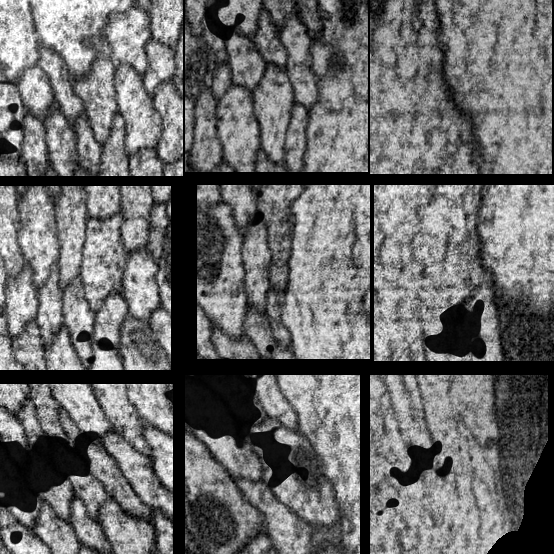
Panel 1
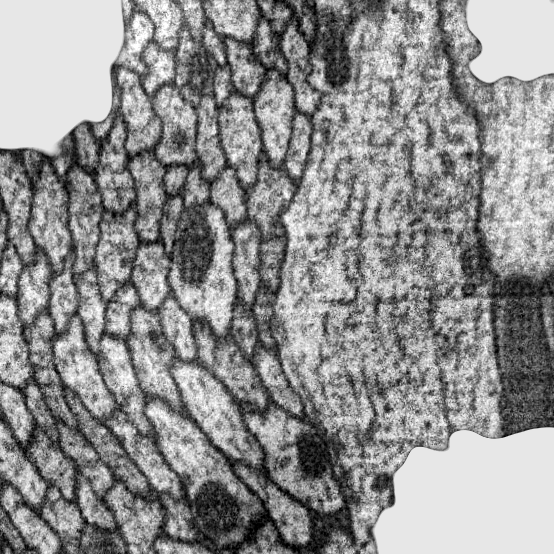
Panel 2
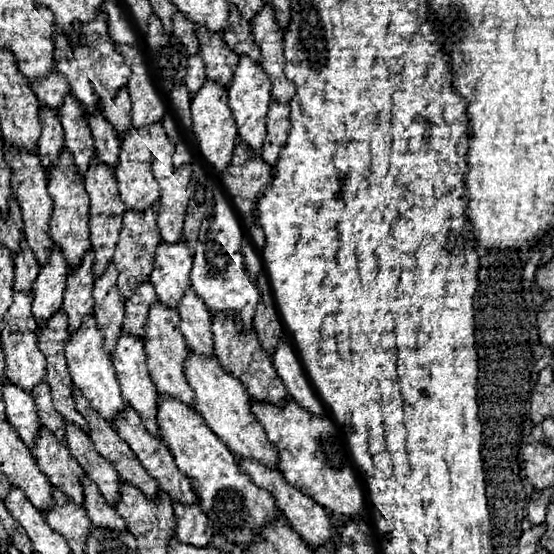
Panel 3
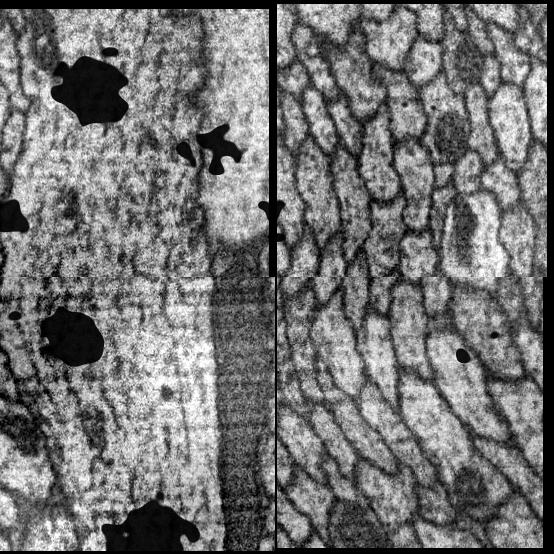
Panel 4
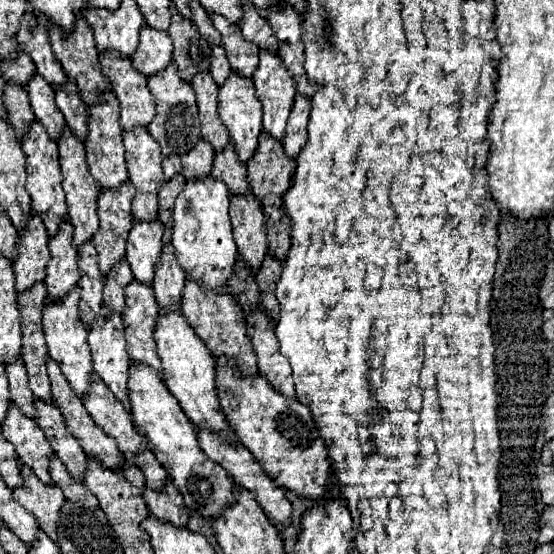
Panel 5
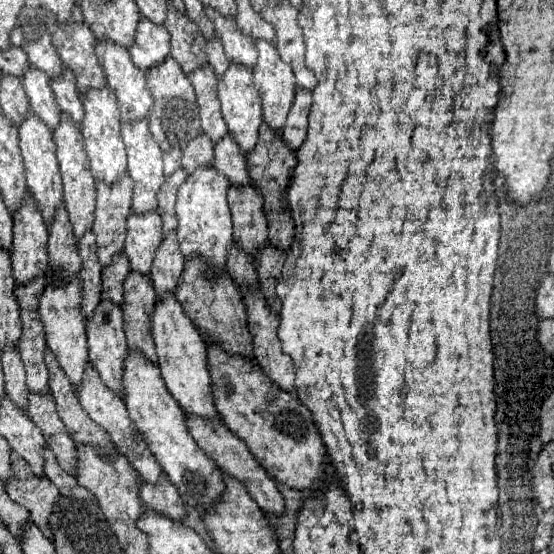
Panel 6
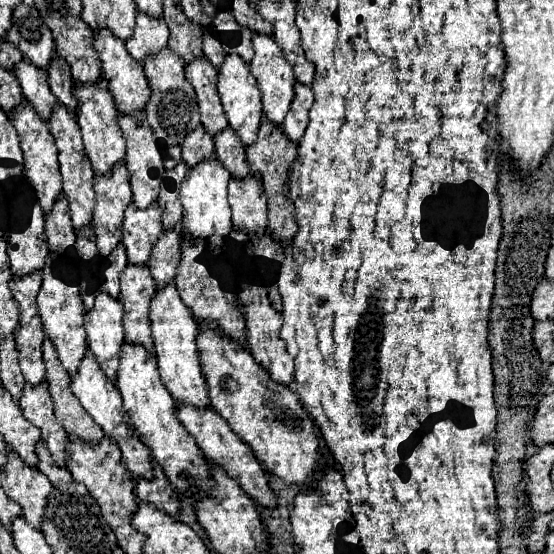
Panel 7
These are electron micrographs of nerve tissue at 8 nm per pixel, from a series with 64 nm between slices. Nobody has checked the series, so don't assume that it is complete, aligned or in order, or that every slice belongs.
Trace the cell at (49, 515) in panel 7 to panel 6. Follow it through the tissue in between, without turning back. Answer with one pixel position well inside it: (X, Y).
(83, 539)

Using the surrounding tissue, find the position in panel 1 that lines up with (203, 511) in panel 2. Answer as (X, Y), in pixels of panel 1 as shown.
(193, 516)

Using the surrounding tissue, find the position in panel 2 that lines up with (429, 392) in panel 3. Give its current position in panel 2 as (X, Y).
(451, 398)

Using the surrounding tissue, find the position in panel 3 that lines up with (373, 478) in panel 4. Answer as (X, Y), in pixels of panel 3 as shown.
(124, 494)

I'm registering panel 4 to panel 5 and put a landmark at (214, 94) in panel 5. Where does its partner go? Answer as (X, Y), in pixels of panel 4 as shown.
(484, 98)

